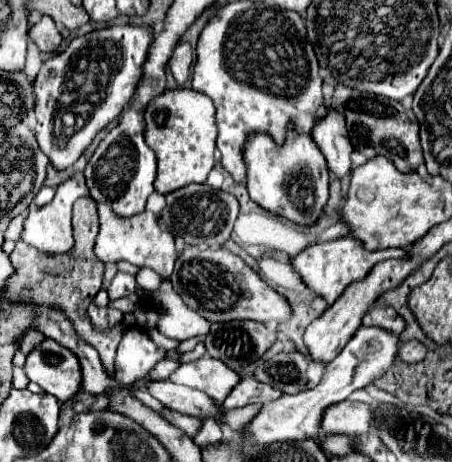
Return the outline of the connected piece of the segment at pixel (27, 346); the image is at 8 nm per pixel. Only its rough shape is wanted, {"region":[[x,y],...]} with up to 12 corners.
{"region":[[43,335],[37,337],[23,337],[19,343],[19,351],[25,355],[45,339]]}

